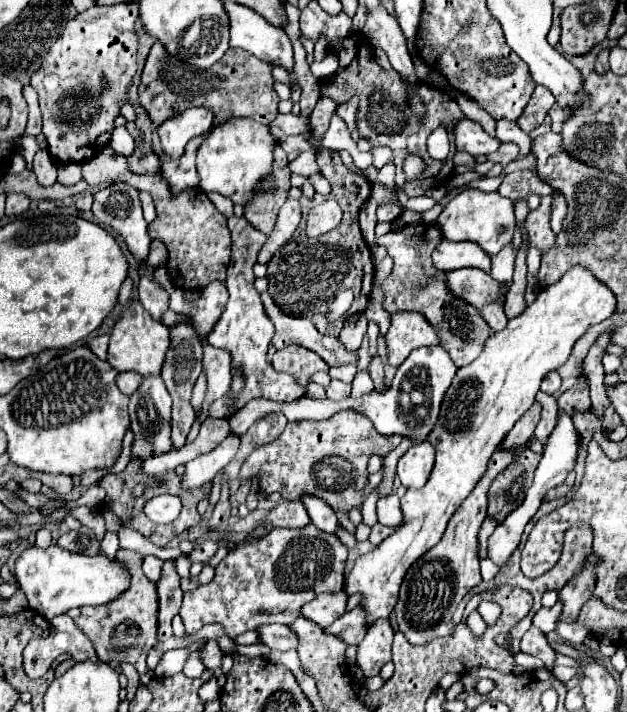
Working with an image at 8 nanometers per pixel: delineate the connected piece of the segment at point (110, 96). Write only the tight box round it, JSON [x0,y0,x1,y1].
[31,3,137,161]

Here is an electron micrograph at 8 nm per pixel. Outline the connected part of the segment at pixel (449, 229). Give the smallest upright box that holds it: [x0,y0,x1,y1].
[437,189,515,255]

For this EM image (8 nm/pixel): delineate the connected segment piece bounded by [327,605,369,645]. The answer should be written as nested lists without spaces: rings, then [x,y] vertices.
[[[357,605],[355,609],[347,611],[343,617],[339,617],[333,625],[327,627],[327,633],[335,633],[341,635],[345,641],[349,641],[349,645],[359,645],[359,641],[363,641],[365,633],[367,633],[367,611],[363,609],[363,605]]]

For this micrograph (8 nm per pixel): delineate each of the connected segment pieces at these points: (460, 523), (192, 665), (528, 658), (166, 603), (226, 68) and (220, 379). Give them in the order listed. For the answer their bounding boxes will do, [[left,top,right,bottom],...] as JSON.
[[395,449,517,645],[183,649,205,677],[514,652,544,671],[157,559,183,640],[139,41,277,125],[199,338,231,422]]

